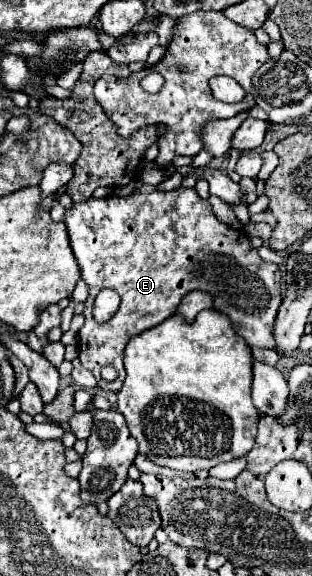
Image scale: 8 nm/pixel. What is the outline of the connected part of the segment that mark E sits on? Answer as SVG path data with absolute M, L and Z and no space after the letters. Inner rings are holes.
M179 187L175 191L133 193L129 197L91 197L83 203L73 203L71 209L65 211L65 225L73 255L81 269L81 277L89 285L89 297L83 309L85 325L79 331L79 361L95 375L101 389L115 393L121 389L125 379L123 351L127 341L133 335L143 333L145 329L151 329L171 317L183 295L187 295L189 291L209 293L213 297L213 309L227 315L233 323L235 333L239 333L251 347L275 349L271 325L281 305L281 271L277 265L267 263L259 257L257 249L251 245L243 231L221 223L215 217L209 201L201 199L195 189ZM105 287L119 293L121 305L107 323L97 323L93 317L93 301ZM103 367L113 367L117 371L117 379L105 381L101 377Z

